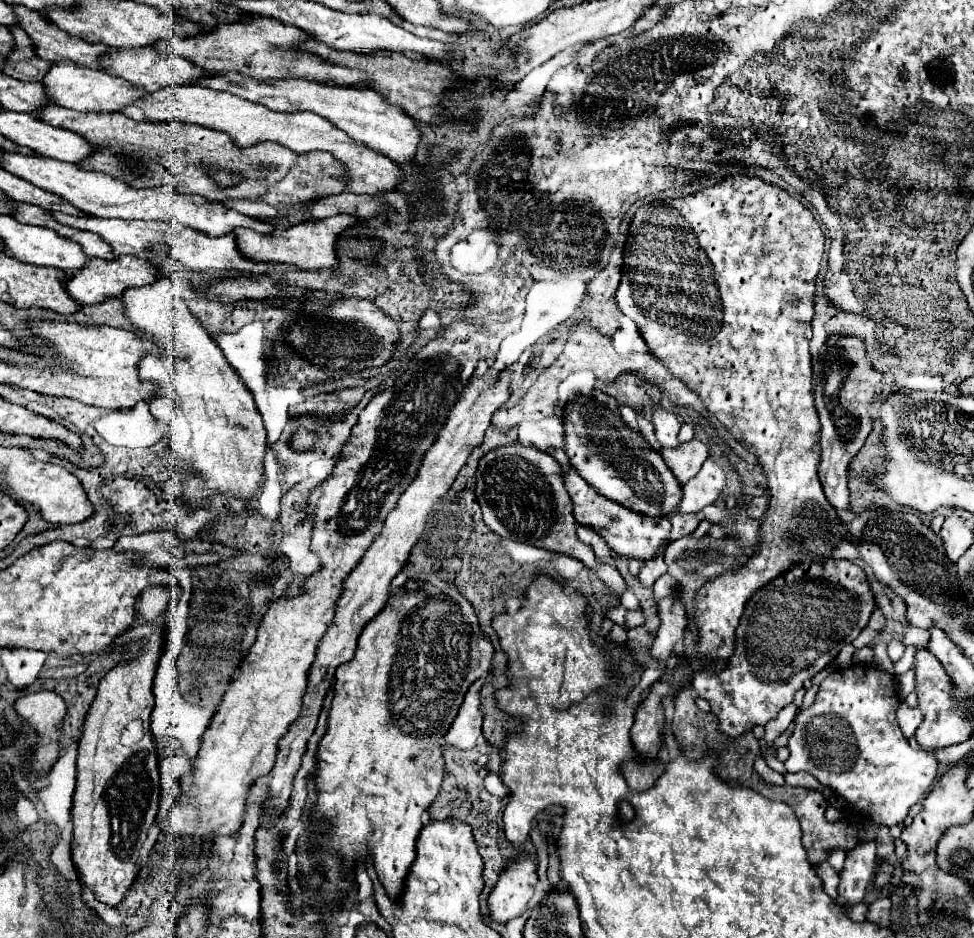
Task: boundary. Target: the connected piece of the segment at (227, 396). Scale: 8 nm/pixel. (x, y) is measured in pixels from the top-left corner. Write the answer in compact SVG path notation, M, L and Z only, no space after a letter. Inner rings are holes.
M157 245L149 251L149 259L157 265L161 279L145 287L129 289L121 299L125 303L127 319L143 333L143 337L153 339L153 343L163 349L173 347L181 355L177 361L147 355L141 359L139 375L159 387L157 395L149 401L149 407L157 421L167 425L177 459L197 471L197 477L185 477L183 495L189 507L199 505L201 499L217 493L223 493L227 499L247 501L253 497L263 477L263 457L267 449L265 429L253 395L183 303L179 281L173 277L177 261L169 255L169 249Z

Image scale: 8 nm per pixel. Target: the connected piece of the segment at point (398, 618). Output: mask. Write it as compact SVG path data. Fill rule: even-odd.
M423 585L423 589L419 589L417 593L409 595L403 591L403 595L391 595L387 605L365 625L363 633L359 635L359 643L357 643L357 651L353 655L353 659L349 663L343 663L337 667L335 673L335 685L333 685L333 703L331 703L331 711L329 711L329 719L327 719L327 733L323 735L319 749L317 749L317 769L313 773L313 781L317 787L317 801L311 809L311 817L317 821L327 821L331 825L329 829L329 837L319 837L313 841L315 847L319 849L329 849L333 851L341 861L343 861L343 869L345 873L353 871L357 867L359 861L371 861L377 875L381 877L383 887L387 889L389 897L397 899L403 893L405 887L405 879L409 875L409 869L417 857L415 851L415 841L423 829L423 813L429 809L429 805L435 801L439 787L441 787L441 745L437 739L441 739L449 725L453 723L459 705L469 689L469 685L479 679L485 677L489 673L491 667L491 657L493 657L493 645L489 641L489 637L479 629L475 611L471 607L471 603L455 589L451 587L451 591L447 591L447 595L441 595L433 585Z

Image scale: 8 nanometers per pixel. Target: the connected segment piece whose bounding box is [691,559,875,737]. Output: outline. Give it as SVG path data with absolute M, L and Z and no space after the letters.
M829 559L827 563L797 563L785 575L773 579L751 597L737 627L735 653L729 657L727 667L721 673L697 671L691 685L699 697L711 703L711 713L719 719L719 731L729 737L741 737L755 725L767 725L775 719L779 711L793 701L795 691L803 687L805 679L813 679L819 671L833 663L845 643L851 643L865 629L873 609L875 595L859 565L837 559Z

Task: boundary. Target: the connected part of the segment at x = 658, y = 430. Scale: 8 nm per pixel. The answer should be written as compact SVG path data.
M661 405L655 407L651 423L655 427L655 435L657 435L657 441L661 443L661 447L679 447L677 433L681 429L681 423L671 411L663 409Z

